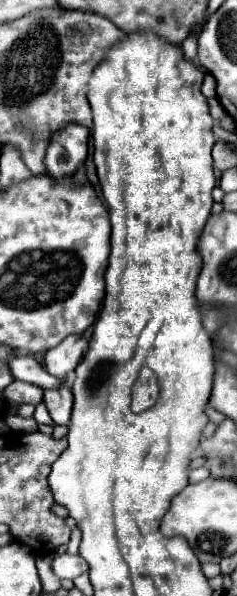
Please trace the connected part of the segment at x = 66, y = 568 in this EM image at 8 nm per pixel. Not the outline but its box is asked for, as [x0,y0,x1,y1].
[53,553,89,579]

